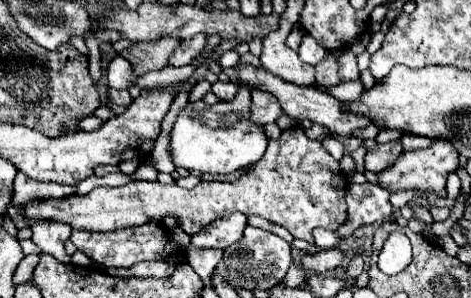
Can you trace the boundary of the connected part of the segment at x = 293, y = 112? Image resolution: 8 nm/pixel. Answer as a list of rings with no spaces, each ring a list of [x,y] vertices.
[[[238,63],[236,67],[240,67],[240,75],[238,79],[242,83],[248,83],[252,87],[258,87],[262,91],[268,91],[272,95],[278,97],[282,109],[286,111],[288,117],[292,119],[310,119],[312,123],[320,123],[320,125],[326,125],[334,135],[340,135],[340,137],[350,137],[354,131],[358,129],[364,129],[368,127],[372,121],[368,117],[362,117],[362,115],[354,115],[350,111],[346,111],[346,105],[342,101],[338,101],[336,97],[332,97],[330,93],[324,93],[324,91],[318,91],[316,87],[302,87],[302,85],[294,85],[294,83],[288,83],[288,81],[282,81],[280,77],[268,73],[266,69],[256,69],[252,65],[242,65]]]

